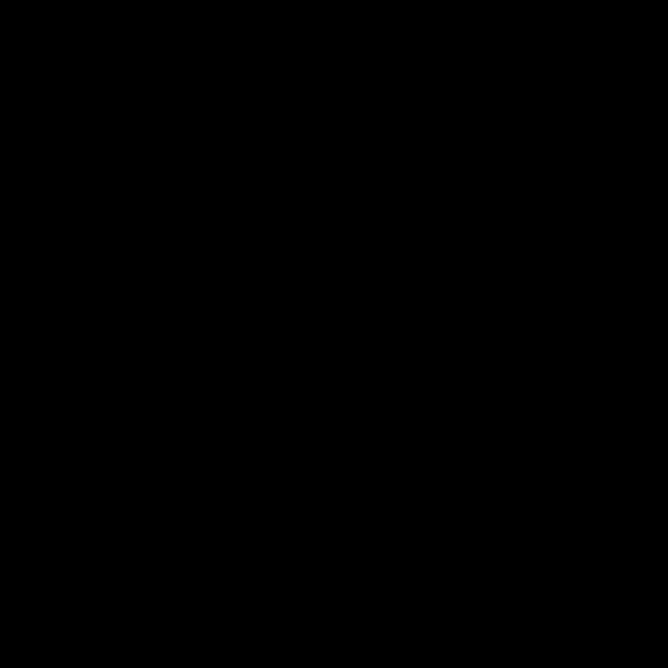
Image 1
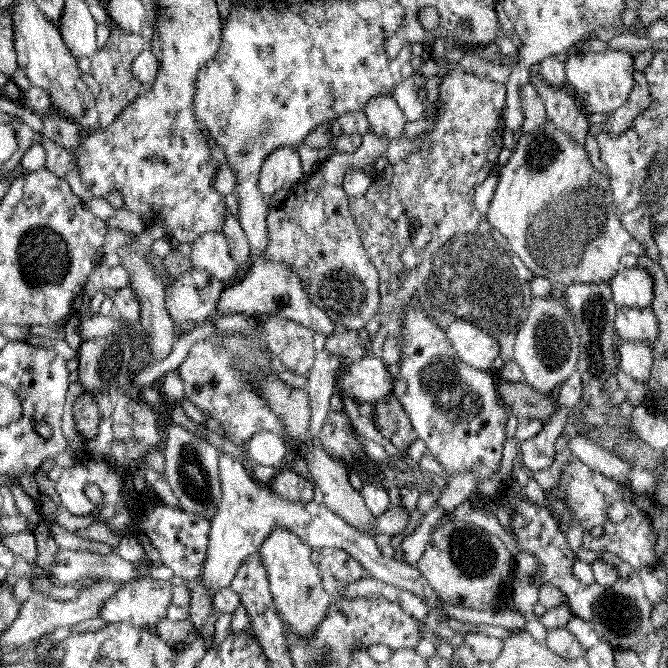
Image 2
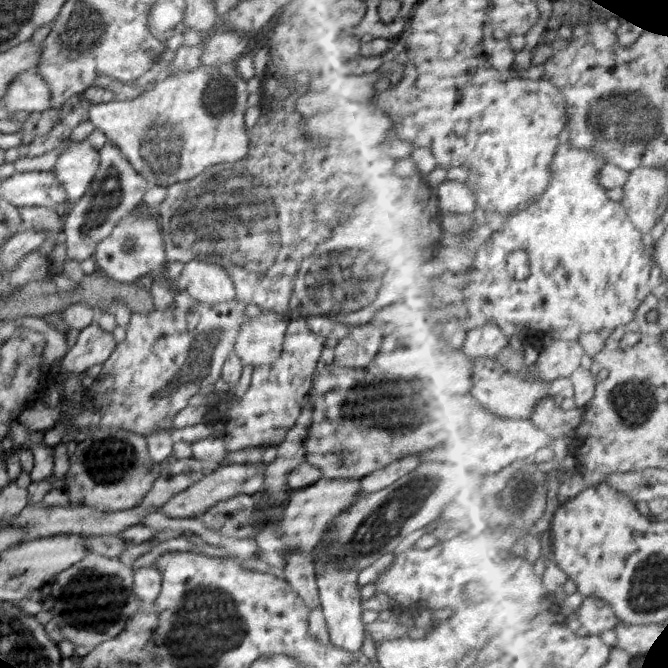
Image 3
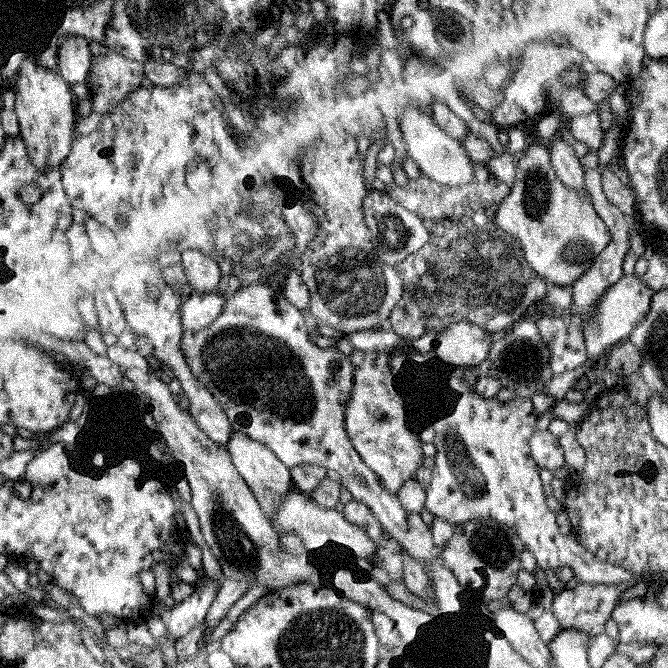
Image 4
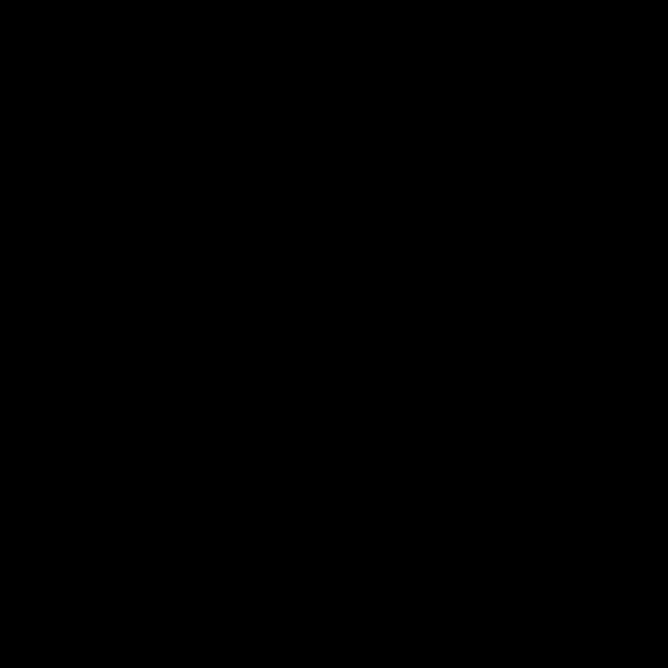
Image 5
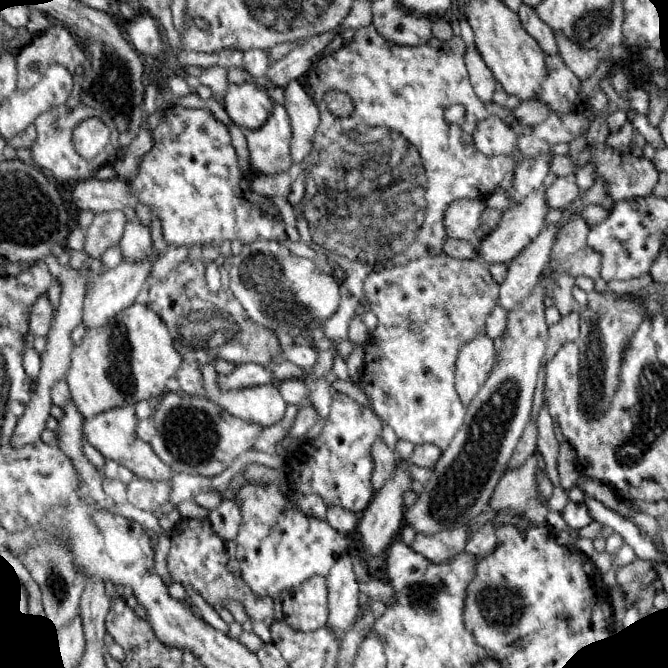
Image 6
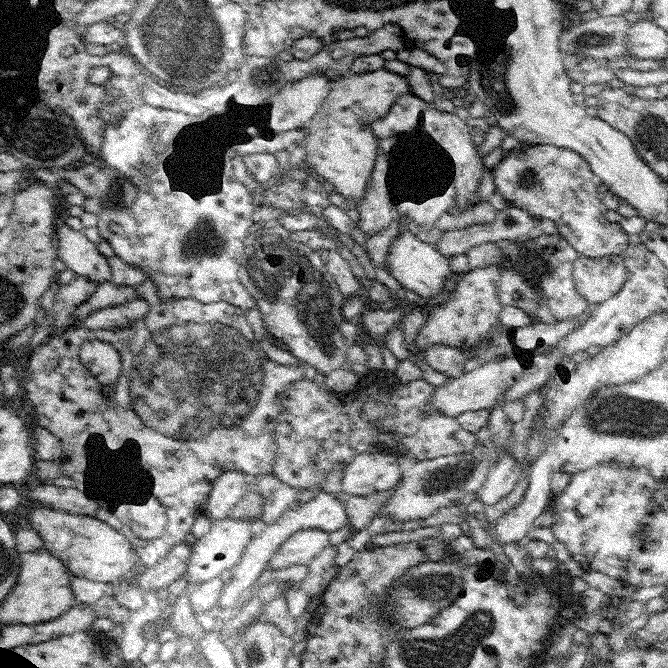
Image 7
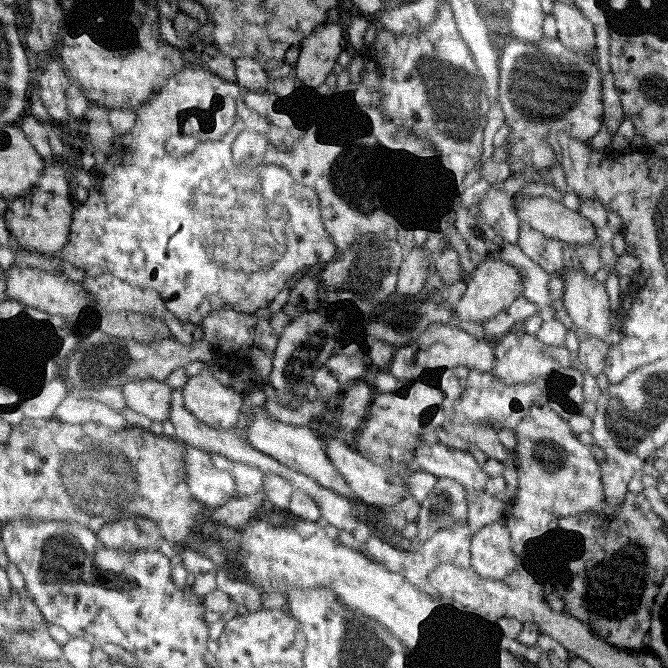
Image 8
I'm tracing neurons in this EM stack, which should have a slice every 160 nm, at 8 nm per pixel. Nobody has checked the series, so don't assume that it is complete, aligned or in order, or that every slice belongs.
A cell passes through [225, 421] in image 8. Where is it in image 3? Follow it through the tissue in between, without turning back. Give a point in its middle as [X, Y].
[309, 512]

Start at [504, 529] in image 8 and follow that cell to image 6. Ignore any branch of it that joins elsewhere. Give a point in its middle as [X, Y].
[304, 607]

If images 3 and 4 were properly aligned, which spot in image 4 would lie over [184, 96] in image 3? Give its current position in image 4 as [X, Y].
[573, 185]

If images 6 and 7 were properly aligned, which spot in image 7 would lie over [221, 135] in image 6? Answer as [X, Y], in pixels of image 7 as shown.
[126, 240]

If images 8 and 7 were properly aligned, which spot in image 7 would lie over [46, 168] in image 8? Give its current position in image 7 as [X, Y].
[72, 538]

